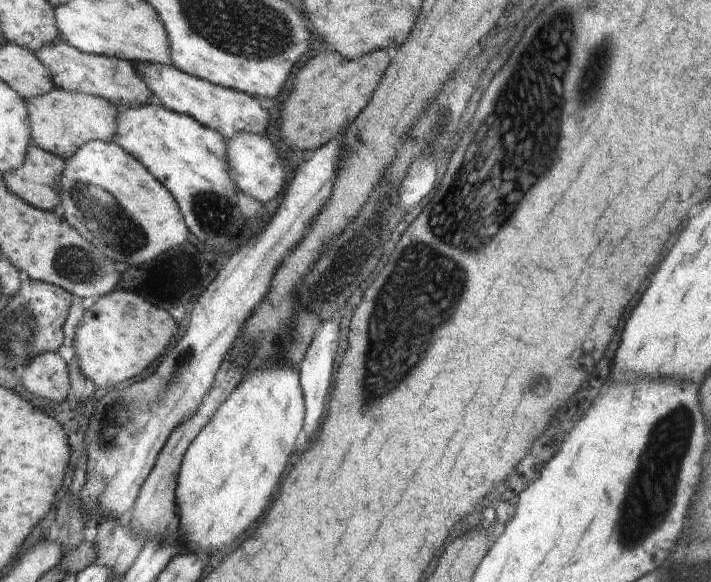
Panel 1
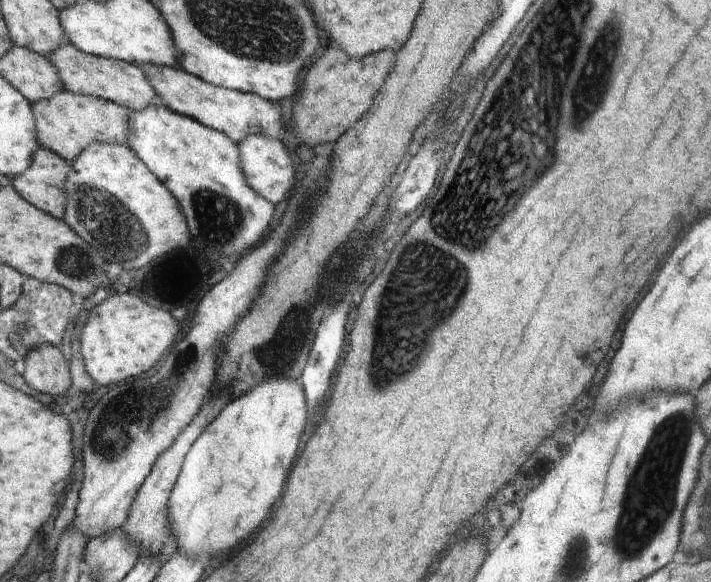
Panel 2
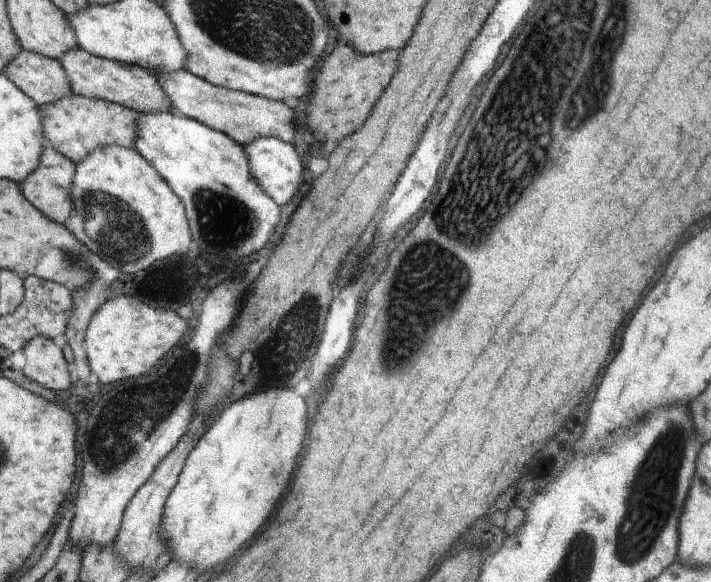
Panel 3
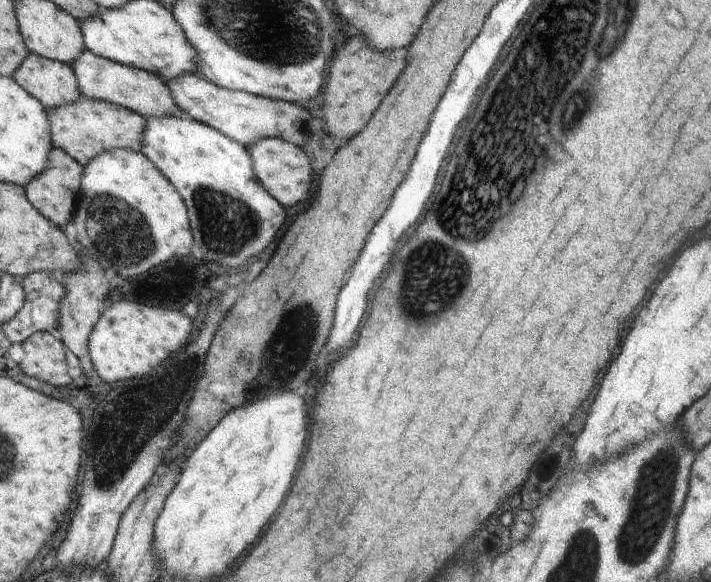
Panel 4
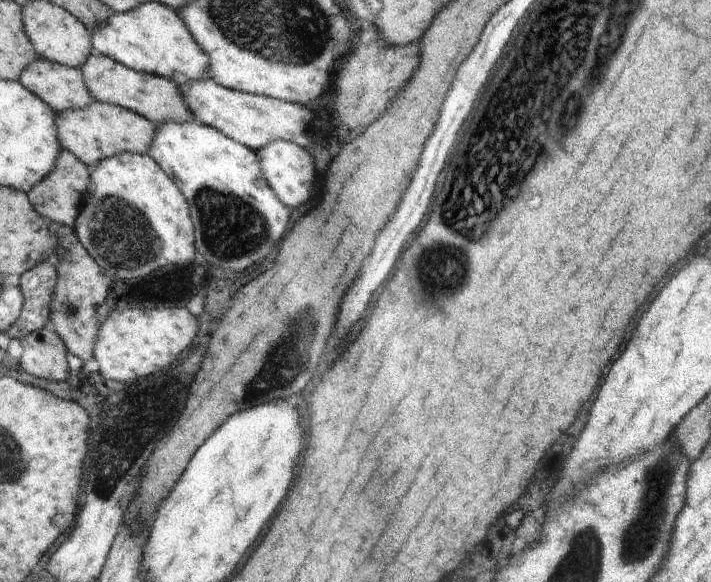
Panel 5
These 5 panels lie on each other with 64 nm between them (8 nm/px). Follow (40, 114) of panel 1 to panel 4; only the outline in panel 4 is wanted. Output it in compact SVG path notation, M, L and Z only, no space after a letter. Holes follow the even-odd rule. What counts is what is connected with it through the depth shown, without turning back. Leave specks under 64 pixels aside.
M84 96L80 97L79 101L63 107L47 108L47 117L51 123L51 138L54 140L54 147L67 152L83 167L95 156L112 149L140 151L147 126L147 119L136 111L108 101L88 99Z

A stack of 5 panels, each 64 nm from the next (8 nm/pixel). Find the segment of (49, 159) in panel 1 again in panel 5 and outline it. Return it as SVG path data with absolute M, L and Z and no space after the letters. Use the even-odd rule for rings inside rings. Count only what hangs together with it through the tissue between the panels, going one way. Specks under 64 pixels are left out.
M63 149L59 154L58 166L48 178L44 178L40 184L28 192L31 205L45 220L58 223L67 227L74 226L80 212L82 202L91 184L91 168L83 163L71 151Z

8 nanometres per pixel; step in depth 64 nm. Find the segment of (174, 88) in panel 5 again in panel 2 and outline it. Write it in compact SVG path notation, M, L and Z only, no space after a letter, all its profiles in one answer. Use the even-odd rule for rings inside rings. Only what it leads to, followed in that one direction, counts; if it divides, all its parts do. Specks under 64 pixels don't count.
M71 42L64 43L46 58L60 71L63 88L68 92L106 99L128 107L132 112L160 104L160 98L142 66L85 53L78 50Z

